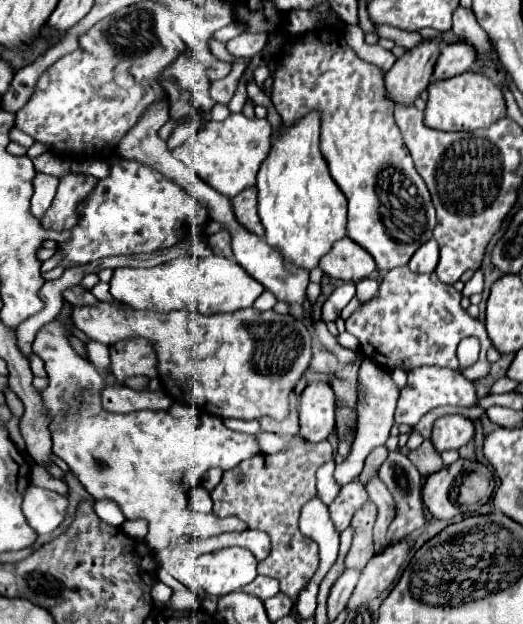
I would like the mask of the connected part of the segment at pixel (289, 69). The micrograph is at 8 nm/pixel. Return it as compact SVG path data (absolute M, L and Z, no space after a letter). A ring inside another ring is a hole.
M320 28L310 32L302 42L288 44L284 48L284 58L274 72L272 102L280 118L292 124L308 112L322 112L320 130L320 150L330 166L332 180L340 186L348 198L348 238L360 244L374 260L378 270L388 270L408 264L416 248L432 238L436 226L436 214L430 200L430 192L416 172L412 156L402 142L400 130L394 122L394 106L384 96L384 72L376 64L368 64L348 48L342 30Z

